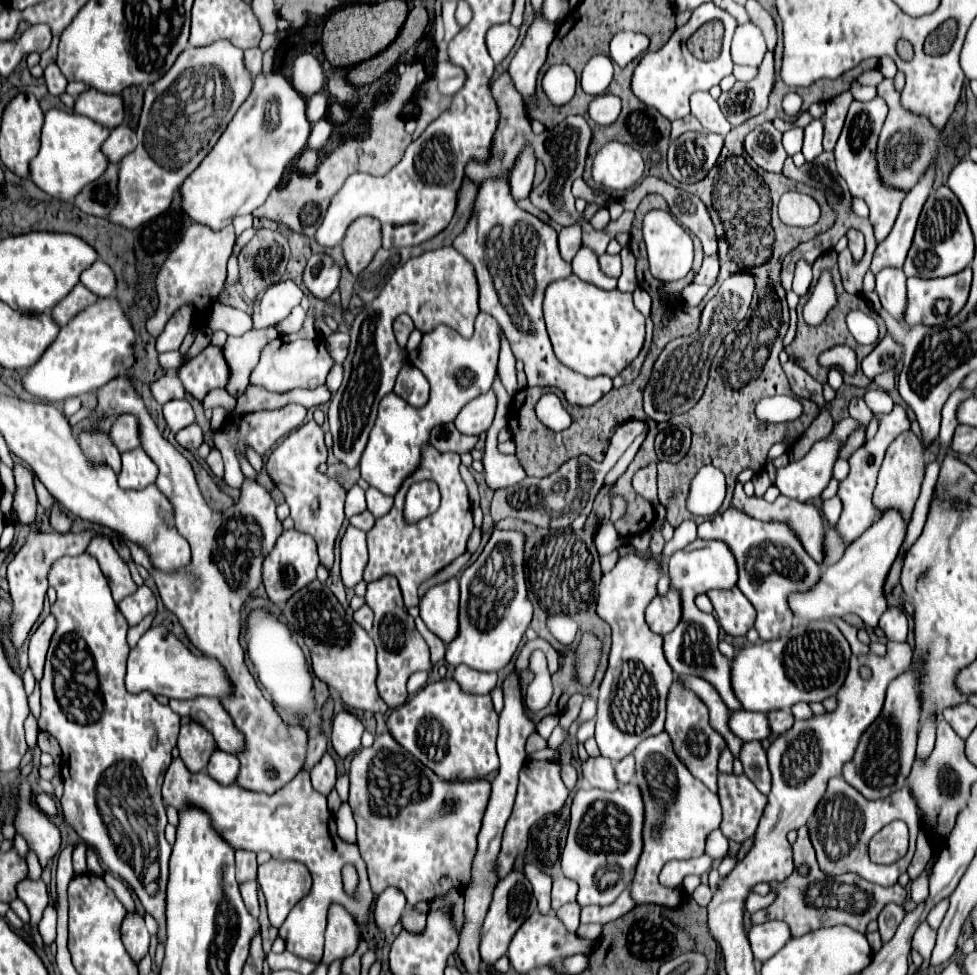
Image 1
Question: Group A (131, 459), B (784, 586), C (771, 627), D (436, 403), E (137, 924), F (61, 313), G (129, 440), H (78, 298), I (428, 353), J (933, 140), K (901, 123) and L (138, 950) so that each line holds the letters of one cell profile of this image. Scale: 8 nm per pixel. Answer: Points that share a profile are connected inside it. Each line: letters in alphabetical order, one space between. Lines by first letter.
A
B C
D I
E L
F H
G
J K

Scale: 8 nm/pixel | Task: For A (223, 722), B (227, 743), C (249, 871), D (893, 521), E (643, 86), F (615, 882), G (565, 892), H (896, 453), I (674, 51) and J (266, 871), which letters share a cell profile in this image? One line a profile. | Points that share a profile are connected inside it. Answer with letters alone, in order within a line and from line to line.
A B
C
D
E I
F
G
H
J

